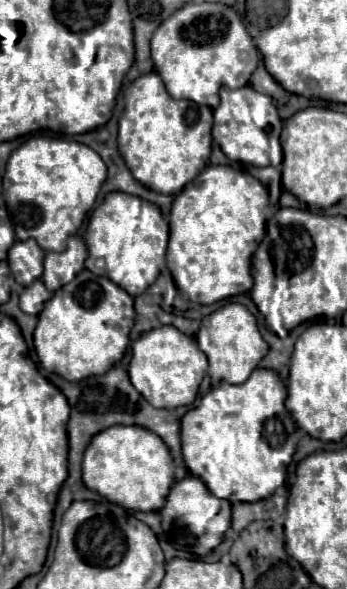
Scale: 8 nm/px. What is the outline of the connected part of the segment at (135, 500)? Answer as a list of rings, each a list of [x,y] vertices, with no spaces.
[[[113,425],[91,439],[83,457],[83,483],[123,509],[159,511],[175,481],[173,469],[173,459],[161,437],[145,427]]]

